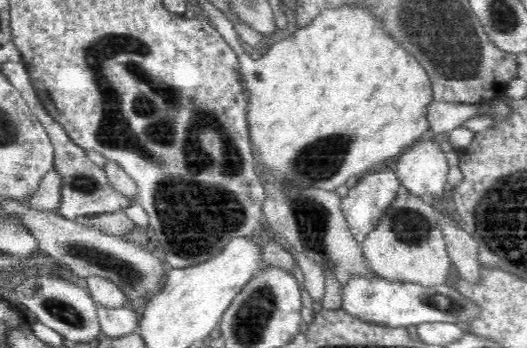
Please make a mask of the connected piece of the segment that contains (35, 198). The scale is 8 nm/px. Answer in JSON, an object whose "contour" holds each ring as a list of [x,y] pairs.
{"contour":[[[51,169],[40,181],[38,188],[30,195],[21,198],[31,209],[55,211],[61,201],[61,178],[56,169]]]}

